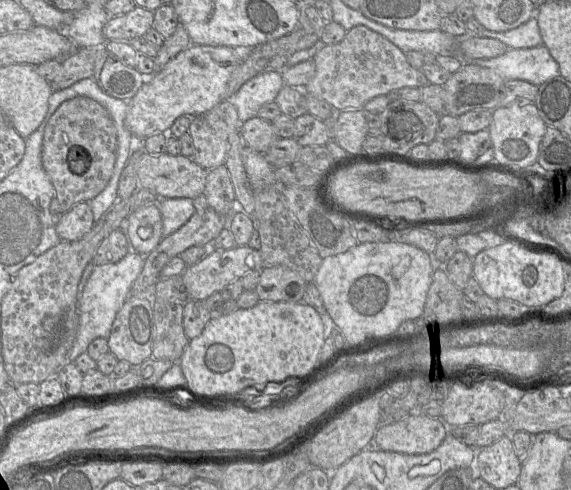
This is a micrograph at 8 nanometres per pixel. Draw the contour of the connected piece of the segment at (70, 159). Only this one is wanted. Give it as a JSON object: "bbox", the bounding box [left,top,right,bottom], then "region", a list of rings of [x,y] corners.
{"bbox":[42,96,117,213],"region":[[[86,96],[61,103],[46,125],[42,147],[42,164],[55,188],[61,212],[66,213],[80,202],[89,202],[105,189],[113,174],[117,148],[117,129],[104,106]]]}

